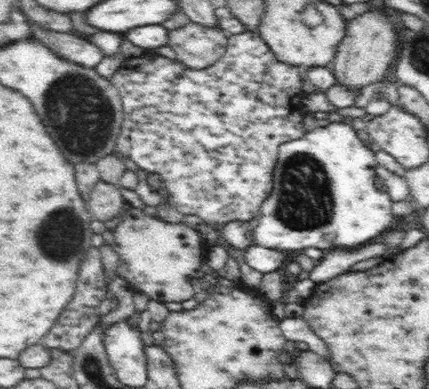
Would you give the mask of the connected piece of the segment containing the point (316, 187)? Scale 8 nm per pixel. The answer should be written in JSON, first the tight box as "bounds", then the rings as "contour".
{"bounds":[251,120,396,255],"contour":[[[344,120],[329,122],[325,127],[307,131],[298,140],[284,143],[279,148],[271,194],[261,206],[258,224],[251,230],[251,244],[289,250],[294,255],[303,253],[305,248],[319,248],[319,252],[325,255],[339,252],[339,248],[363,248],[371,245],[371,240],[379,240],[379,236],[395,224],[396,215],[392,214],[394,202],[390,194],[375,185],[379,181],[376,151],[363,133],[357,132],[351,123]]]}

